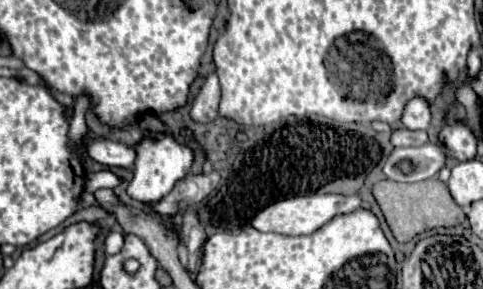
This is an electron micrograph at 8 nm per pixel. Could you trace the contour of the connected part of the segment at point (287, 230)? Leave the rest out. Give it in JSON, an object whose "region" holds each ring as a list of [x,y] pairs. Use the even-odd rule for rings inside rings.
{"region":[[[307,195],[307,197],[291,197],[277,201],[255,215],[251,225],[257,231],[273,231],[281,235],[311,235],[319,227],[327,225],[335,215],[345,215],[357,211],[361,205],[359,195]]]}

